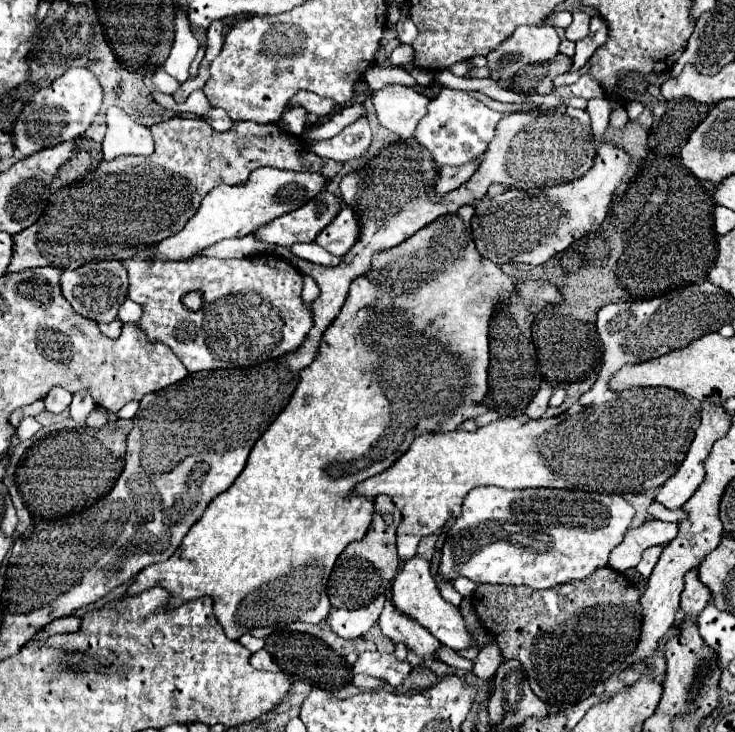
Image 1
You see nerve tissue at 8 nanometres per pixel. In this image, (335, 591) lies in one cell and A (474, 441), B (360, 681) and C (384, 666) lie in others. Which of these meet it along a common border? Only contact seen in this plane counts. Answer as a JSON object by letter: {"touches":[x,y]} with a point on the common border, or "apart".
{"A":{"touches":[397,525]},"B":"apart","C":"apart"}

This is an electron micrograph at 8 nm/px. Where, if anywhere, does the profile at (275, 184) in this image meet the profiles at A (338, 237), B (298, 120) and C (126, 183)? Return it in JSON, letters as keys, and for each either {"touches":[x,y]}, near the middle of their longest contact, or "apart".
{"A":"apart","B":"apart","C":{"touches":[235,184]}}

